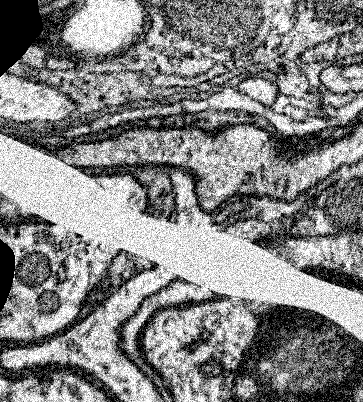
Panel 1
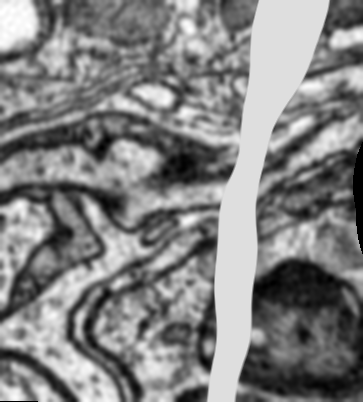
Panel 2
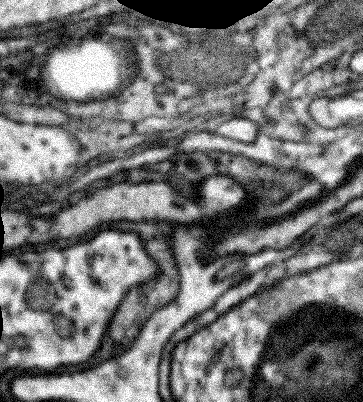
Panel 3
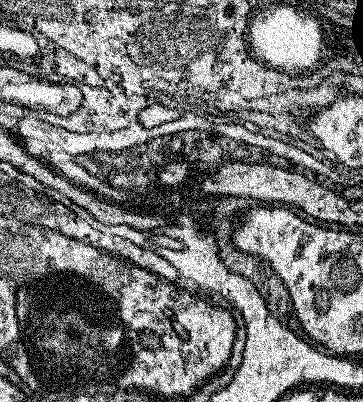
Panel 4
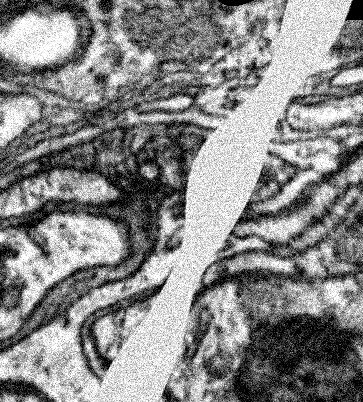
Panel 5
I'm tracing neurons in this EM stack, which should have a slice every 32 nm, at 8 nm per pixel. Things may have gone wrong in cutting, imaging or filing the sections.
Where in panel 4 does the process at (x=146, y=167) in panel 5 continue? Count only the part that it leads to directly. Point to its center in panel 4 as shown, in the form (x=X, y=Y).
(x=173, y=174)

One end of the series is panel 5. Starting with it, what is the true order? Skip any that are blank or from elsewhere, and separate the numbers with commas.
5, 4, 3, 2, 1

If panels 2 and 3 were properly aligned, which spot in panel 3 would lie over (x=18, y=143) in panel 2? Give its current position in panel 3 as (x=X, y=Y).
(x=101, y=180)

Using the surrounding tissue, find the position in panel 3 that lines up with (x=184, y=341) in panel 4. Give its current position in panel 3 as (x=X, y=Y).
(x=208, y=375)

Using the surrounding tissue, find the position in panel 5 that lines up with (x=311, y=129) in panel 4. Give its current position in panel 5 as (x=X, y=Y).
(x=24, y=121)

